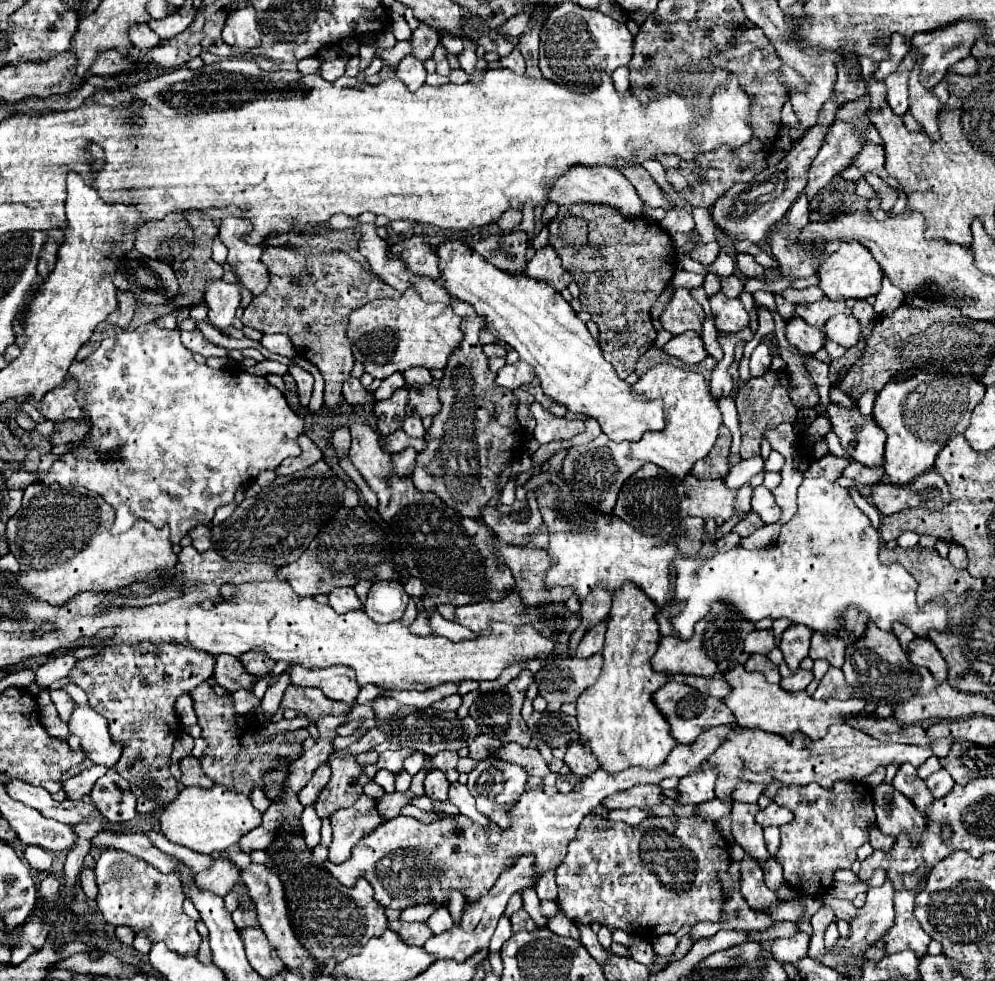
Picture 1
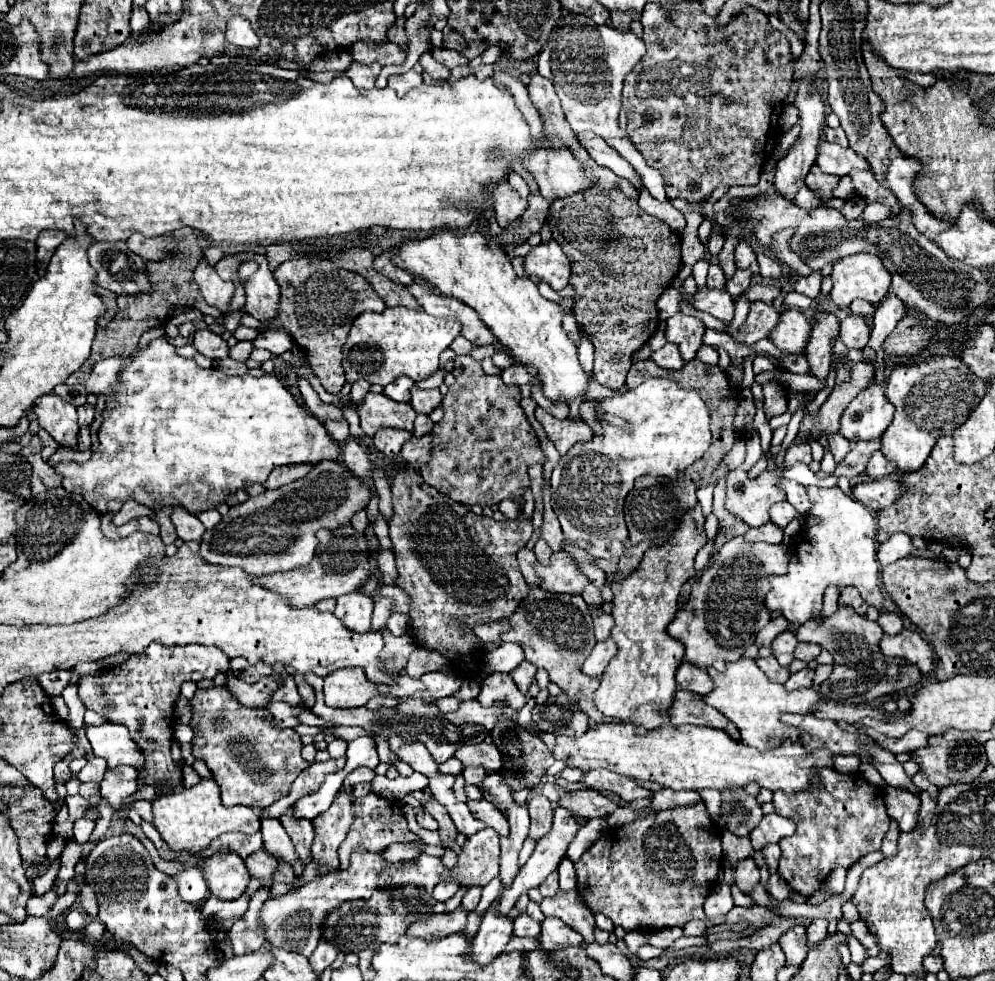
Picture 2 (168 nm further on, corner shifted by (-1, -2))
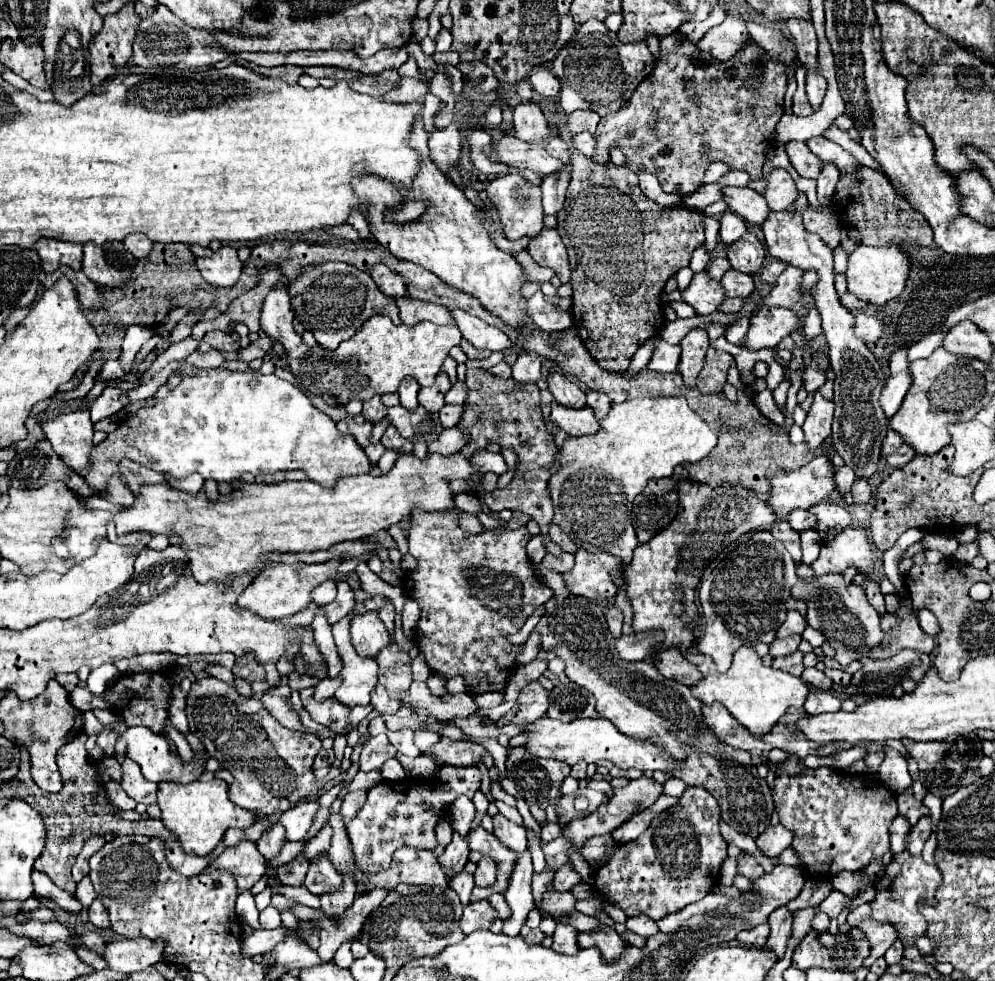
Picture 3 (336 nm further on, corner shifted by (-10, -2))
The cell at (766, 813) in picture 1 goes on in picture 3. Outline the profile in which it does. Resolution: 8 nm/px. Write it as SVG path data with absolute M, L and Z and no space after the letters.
M771 825L763 835L757 837L757 847L767 857L779 857L783 849L787 849L793 841L793 831L785 829L783 825Z

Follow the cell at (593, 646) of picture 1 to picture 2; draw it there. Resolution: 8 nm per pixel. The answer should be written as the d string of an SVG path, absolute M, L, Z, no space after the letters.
M602 613L602 615L596 615L596 617L594 617L594 635L596 635L598 641L608 639L612 627L614 627L614 619L612 619L612 615Z

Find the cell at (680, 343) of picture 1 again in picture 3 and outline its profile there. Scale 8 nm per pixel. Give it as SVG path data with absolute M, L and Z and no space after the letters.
M659 339L655 343L655 351L653 351L653 357L647 367L653 371L659 371L659 373L673 373L673 371L677 371L679 357L681 357L679 345L669 345L663 339Z

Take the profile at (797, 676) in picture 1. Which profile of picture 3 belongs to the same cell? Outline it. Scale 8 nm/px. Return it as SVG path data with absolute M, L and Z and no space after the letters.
M805 667L801 679L803 679L807 685L811 685L813 689L821 689L821 691L829 691L831 685L833 685L833 681L827 679L825 673L821 673L821 671L815 669L815 667Z

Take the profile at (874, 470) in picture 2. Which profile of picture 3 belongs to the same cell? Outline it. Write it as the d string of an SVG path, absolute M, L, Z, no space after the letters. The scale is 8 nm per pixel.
M901 445L895 453L891 453L891 455L887 457L887 465L893 467L893 469L899 469L899 467L903 467L905 463L909 463L913 457L915 457L915 451L911 451L911 447L907 447L907 445Z

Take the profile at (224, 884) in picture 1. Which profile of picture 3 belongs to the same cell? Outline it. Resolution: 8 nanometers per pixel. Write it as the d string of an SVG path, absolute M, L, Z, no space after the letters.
M239 841L237 845L227 847L217 859L213 859L211 865L205 867L205 871L215 869L229 871L237 881L237 891L243 893L267 873L267 863L263 863L263 857L253 841Z

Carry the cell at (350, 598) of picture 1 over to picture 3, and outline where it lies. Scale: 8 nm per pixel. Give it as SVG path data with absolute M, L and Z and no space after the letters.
M363 611L351 619L351 641L359 655L375 657L379 647L387 645L387 629L383 627L377 611Z

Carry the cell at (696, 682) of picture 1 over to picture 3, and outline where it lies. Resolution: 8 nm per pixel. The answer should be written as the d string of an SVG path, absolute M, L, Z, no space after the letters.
M671 649L671 651L663 651L663 655L659 657L659 667L657 667L663 675L673 677L675 681L679 681L681 685L693 687L703 679L703 673L685 659L685 655L681 653L681 649Z

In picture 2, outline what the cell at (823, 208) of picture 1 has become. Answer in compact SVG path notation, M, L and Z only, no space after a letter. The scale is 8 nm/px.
M814 165L814 167L810 169L808 177L806 177L806 185L808 185L810 189L818 191L816 195L820 197L822 205L826 205L826 201L832 199L832 189L836 187L836 183L838 183L838 177L832 177L832 175L822 173L818 165Z

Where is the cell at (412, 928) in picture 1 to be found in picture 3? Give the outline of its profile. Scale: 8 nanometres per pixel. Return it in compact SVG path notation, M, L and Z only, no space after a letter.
M477 901L477 903L469 903L463 909L463 917L459 921L459 927L465 935L479 931L479 929L489 929L491 919L497 917L497 911L487 903L487 901Z

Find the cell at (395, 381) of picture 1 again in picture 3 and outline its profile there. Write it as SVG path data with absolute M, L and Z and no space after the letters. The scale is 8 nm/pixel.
M405 377L397 389L399 397L401 397L401 405L403 407L409 407L409 409L415 409L419 403L417 403L417 393L419 393L421 385L415 383L413 377Z

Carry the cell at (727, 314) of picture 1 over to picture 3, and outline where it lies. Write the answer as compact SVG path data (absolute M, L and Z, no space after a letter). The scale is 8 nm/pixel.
M705 271L697 273L689 283L687 291L681 293L683 301L689 303L699 315L711 315L727 299L725 289L719 281L713 281Z

